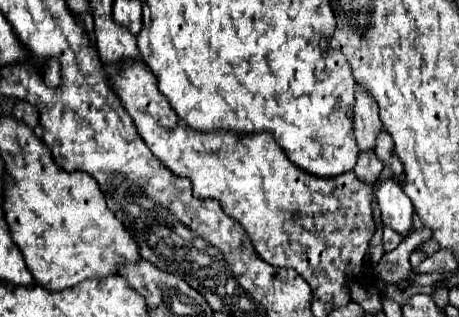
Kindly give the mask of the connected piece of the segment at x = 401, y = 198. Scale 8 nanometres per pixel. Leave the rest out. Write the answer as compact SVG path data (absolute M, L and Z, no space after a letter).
M386 180L378 186L376 198L384 226L396 230L402 238L406 238L414 230L414 208L410 198L404 194L402 186L396 180Z

